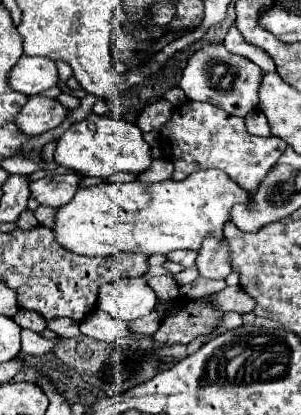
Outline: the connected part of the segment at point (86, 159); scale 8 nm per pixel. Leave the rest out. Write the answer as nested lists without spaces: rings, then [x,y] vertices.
[[[91,113],[87,119],[71,125],[57,143],[55,151],[55,161],[61,167],[79,171],[83,175],[93,175],[93,177],[111,177],[113,173],[133,173],[141,175],[147,171],[153,163],[151,157],[151,147],[149,143],[141,137],[141,131],[137,125],[115,119],[115,117],[99,117]]]

